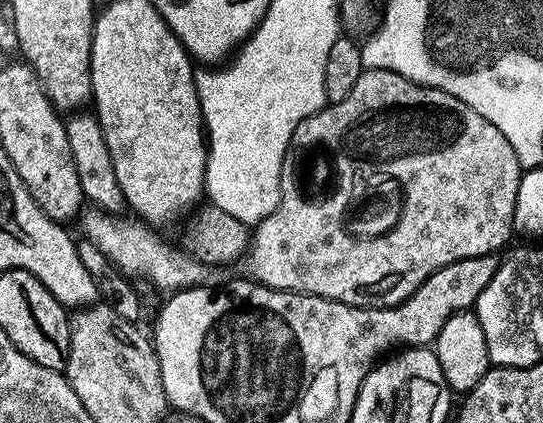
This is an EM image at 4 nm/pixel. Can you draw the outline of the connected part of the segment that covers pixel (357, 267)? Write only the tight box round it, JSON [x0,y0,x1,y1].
[243,67,523,307]

